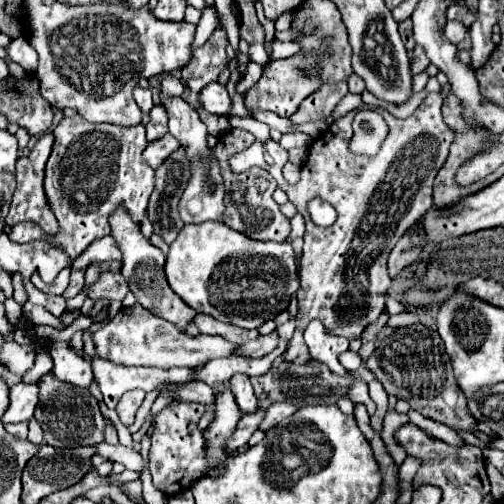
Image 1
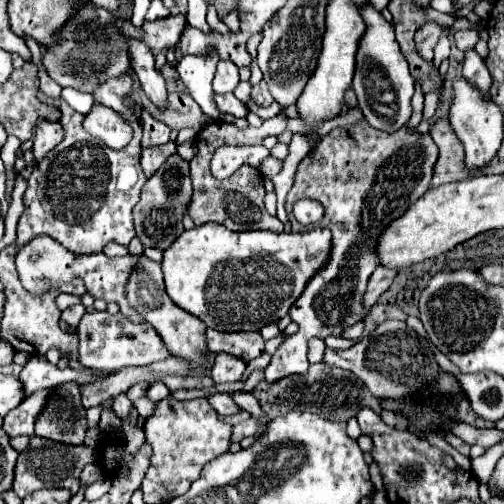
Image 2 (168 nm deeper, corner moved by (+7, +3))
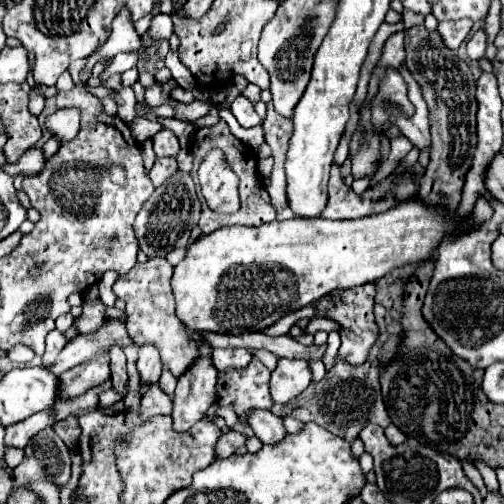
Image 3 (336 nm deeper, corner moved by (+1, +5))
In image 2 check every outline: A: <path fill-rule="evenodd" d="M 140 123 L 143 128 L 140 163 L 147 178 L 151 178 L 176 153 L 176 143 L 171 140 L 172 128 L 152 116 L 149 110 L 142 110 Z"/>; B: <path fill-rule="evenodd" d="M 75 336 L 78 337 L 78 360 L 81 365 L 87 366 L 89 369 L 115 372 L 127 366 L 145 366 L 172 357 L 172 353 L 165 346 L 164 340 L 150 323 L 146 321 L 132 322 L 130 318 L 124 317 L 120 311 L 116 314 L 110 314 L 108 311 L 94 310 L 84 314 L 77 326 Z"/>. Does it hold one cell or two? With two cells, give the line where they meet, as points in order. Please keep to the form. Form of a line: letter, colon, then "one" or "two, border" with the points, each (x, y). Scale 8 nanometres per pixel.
A: two, border (170, 140), (160, 145), (143, 147)
B: one

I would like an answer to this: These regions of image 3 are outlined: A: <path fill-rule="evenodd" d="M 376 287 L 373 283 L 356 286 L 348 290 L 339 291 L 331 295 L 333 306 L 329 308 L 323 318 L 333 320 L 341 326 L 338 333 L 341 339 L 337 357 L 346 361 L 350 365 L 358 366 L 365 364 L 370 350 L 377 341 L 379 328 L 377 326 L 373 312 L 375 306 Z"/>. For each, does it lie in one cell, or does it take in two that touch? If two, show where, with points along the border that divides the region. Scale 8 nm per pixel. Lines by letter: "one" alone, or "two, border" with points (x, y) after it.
A: one

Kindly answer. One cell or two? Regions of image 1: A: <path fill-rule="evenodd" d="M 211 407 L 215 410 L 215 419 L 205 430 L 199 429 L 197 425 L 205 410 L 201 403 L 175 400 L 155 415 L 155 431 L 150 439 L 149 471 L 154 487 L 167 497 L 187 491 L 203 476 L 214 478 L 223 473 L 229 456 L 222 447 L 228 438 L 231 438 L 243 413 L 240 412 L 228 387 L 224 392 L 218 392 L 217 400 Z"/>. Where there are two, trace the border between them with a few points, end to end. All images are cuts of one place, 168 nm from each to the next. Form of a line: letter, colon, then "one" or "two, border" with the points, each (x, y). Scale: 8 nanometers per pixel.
A: two, border (204, 430), (203, 435), (207, 444), (205, 453), (210, 466), (209, 475)

